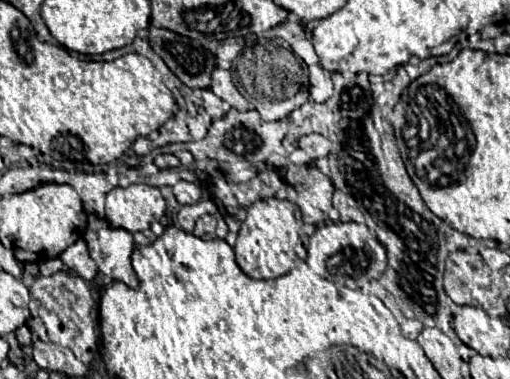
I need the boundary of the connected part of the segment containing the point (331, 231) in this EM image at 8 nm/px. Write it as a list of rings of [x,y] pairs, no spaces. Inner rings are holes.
[[[327,223],[319,225],[309,237],[305,263],[319,277],[325,277],[329,281],[359,279],[361,275],[377,279],[385,271],[385,249],[375,239],[373,231],[361,223]]]

